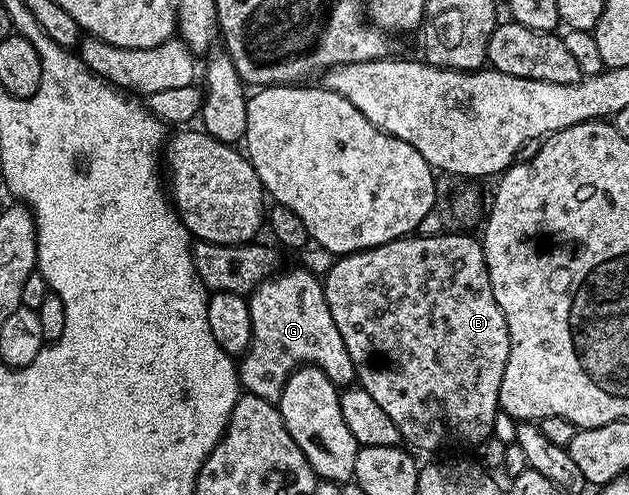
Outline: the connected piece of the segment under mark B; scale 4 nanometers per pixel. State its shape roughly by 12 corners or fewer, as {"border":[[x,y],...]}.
{"border":[[480,238],[332,260],[356,382],[410,448],[494,434],[509,330]]}

